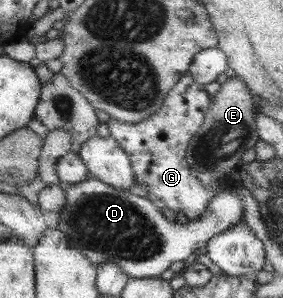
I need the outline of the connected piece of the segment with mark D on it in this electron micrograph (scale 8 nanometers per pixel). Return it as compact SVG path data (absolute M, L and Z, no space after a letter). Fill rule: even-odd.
M94 177L80 183L60 184L66 189L68 204L60 213L58 225L72 239L72 247L87 255L96 266L118 263L130 278L136 279L160 278L172 263L191 261L202 247L207 247L210 239L243 221L245 214L238 191L242 182L217 193L201 219L182 225L165 217L150 199L119 190Z

